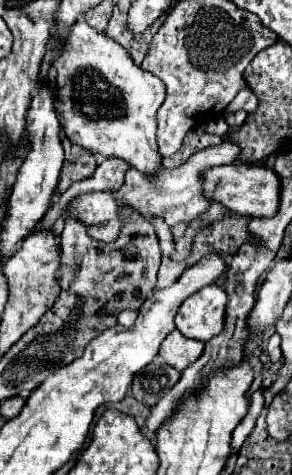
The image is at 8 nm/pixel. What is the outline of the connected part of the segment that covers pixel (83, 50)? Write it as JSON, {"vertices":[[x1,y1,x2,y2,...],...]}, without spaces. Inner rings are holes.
{"vertices":[[77,21,71,27,69,37,63,41,63,47,57,49,53,67,57,71,57,93,61,93,61,121,65,121,63,131,69,141,89,149,91,153,125,159,131,167,149,177,155,177,155,173,159,175,163,157,157,145,157,109,165,99,165,83,153,73,137,67,123,45,103,33,97,33,85,21]]}

